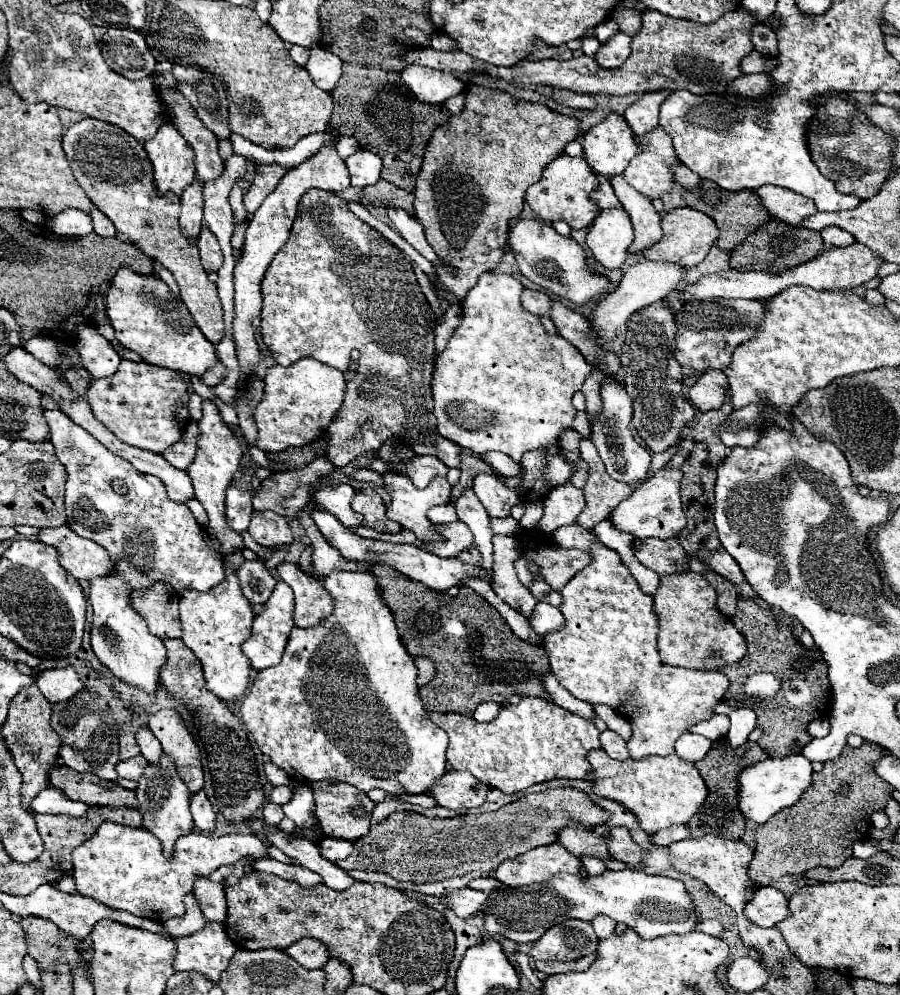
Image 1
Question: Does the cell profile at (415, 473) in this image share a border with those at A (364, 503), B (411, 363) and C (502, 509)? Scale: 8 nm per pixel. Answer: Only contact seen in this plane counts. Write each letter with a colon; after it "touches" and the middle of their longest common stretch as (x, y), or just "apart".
A: apart
B: touches (435, 457)
C: apart

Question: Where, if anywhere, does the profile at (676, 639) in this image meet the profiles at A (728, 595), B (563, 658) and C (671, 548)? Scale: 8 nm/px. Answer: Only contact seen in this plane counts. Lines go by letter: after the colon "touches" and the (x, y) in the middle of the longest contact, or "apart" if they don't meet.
A: touches (716, 596)
B: touches (659, 652)
C: touches (674, 572)

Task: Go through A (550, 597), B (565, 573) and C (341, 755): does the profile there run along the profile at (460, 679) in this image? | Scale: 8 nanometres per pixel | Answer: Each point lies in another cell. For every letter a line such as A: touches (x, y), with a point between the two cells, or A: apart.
A: apart
B: apart
C: touches (392, 614)

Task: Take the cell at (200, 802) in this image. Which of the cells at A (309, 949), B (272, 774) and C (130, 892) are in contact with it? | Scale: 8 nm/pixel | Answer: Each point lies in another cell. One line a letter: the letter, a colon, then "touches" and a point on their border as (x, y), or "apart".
A: apart
B: apart
C: touches (204, 832)

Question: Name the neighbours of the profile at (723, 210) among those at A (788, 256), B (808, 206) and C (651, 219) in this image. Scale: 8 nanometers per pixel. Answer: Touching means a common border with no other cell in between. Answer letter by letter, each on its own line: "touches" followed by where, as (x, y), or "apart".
A: touches (749, 235)
B: touches (762, 204)
C: apart

